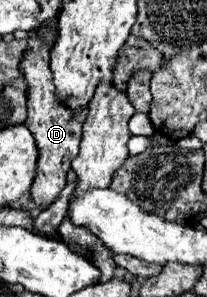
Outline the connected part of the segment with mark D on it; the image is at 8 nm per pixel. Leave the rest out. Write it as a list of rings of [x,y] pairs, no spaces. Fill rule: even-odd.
[[[28,38],[28,52],[26,52],[26,60],[22,62],[22,72],[24,72],[24,78],[28,82],[28,120],[26,120],[26,126],[30,128],[32,136],[36,138],[36,148],[38,148],[36,178],[30,186],[30,196],[32,196],[34,204],[38,204],[40,208],[48,208],[52,202],[56,202],[60,192],[64,190],[66,172],[70,170],[70,162],[78,156],[78,144],[80,144],[80,136],[82,136],[82,120],[84,120],[84,116],[80,116],[80,120],[72,120],[72,112],[68,112],[68,108],[64,108],[64,104],[60,104],[60,100],[56,100],[48,56],[50,56],[50,44],[44,44],[36,38]]]

